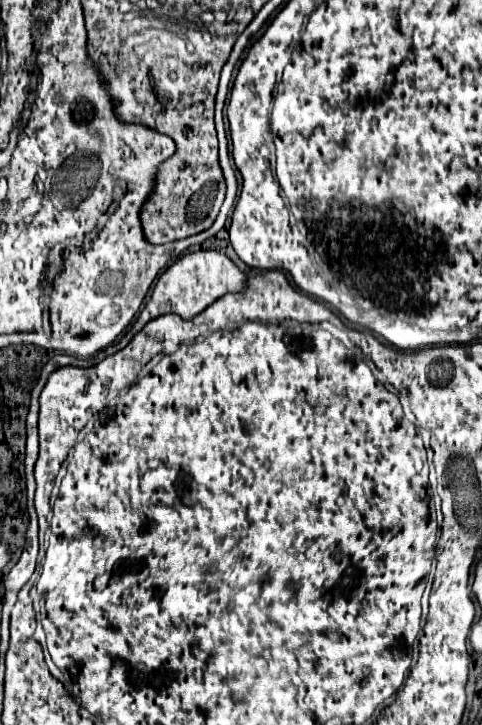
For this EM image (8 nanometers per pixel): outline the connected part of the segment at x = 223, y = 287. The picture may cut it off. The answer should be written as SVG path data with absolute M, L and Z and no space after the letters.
M200 250L200 252L192 252L192 254L184 254L182 258L178 258L174 264L170 264L164 274L158 278L150 300L146 302L144 310L140 312L138 320L132 324L132 328L126 332L126 336L114 344L114 352L122 350L132 338L134 334L150 320L162 316L162 314L178 314L184 320L194 318L196 314L200 314L202 310L206 310L212 302L216 302L218 298L222 298L224 294L230 292L242 292L246 290L246 274L222 252L216 250Z

